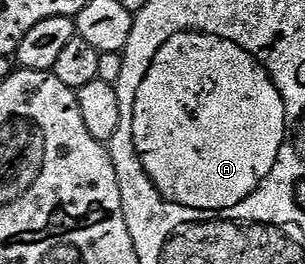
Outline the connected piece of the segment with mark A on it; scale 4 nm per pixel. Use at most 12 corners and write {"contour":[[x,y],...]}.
{"contour":[[178,33],[129,105],[165,195],[232,205],[288,136],[235,41]]}

